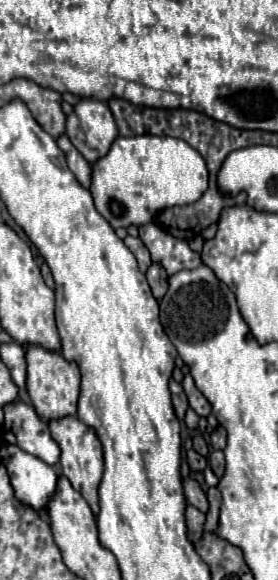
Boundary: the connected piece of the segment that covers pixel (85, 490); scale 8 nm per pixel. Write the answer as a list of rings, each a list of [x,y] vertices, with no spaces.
[[[63,417],[57,421],[49,421],[49,429],[61,449],[61,459],[59,459],[61,473],[71,481],[73,489],[77,489],[85,497],[91,511],[99,511],[97,487],[99,487],[101,475],[103,475],[103,451],[101,451],[101,443],[99,443],[95,431],[87,425],[83,425],[77,417]]]

